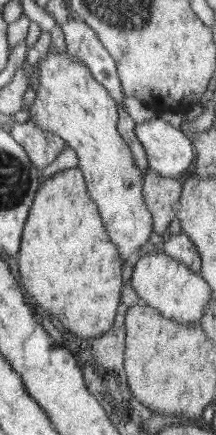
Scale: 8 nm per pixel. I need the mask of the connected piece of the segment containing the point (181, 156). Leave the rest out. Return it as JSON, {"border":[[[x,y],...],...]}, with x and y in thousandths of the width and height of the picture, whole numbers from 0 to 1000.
{"border":[[[736,269],[625,285],[620,297],[671,343],[694,393],[833,411],[875,391],[903,368],[898,331],[843,297],[806,294]]]}

